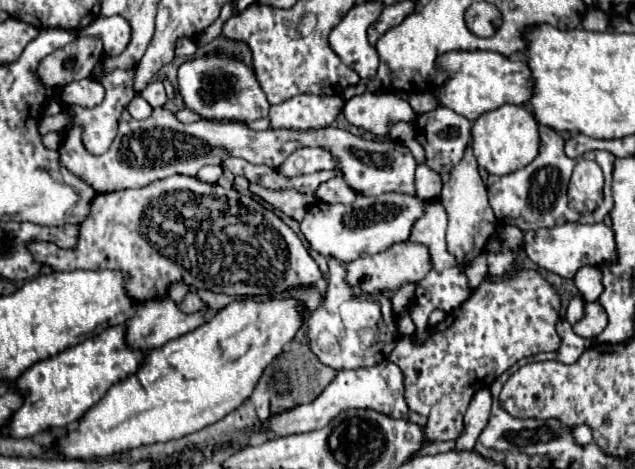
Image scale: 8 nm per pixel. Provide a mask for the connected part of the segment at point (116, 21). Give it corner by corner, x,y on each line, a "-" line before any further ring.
99,16
95,22
91,22
87,28
79,30
77,36
89,36
99,38
103,42
103,54
117,56
121,54
129,44
129,24
121,16

